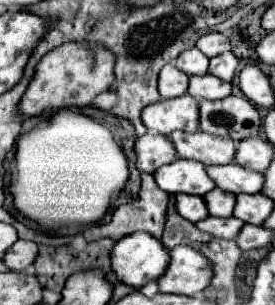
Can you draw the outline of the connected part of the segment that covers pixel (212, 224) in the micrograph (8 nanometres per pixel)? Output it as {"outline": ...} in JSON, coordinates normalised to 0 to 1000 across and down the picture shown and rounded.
{"outline":[[[749,711],[742,725],[720,725],[713,744],[764,764],[771,777],[858,784],[887,744],[887,725],[873,725],[865,711]]]}

